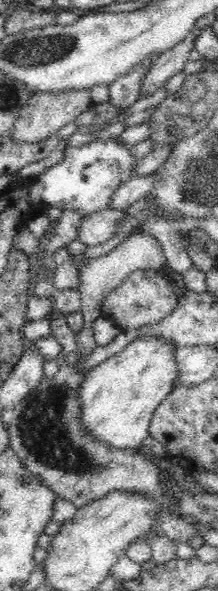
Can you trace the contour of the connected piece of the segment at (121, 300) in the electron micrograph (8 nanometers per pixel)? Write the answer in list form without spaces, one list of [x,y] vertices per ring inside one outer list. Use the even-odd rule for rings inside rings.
[[[161,269],[136,270],[123,279],[114,292],[106,295],[102,303],[102,316],[110,318],[116,326],[123,330],[144,327],[158,323],[170,315],[179,304],[180,298],[182,295],[179,295],[175,287],[168,283]]]

